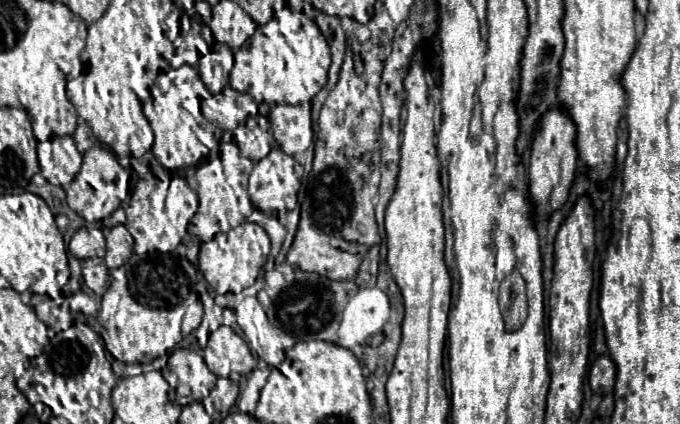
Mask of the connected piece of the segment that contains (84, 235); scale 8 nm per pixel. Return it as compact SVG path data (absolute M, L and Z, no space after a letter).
M79 228L69 242L69 252L75 258L91 258L105 256L105 236L99 228Z

